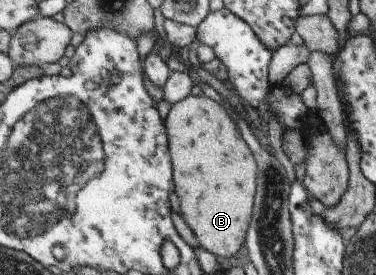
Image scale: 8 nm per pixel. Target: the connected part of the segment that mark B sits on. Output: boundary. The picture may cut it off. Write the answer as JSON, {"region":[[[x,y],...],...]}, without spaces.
{"region":[[[190,95],[172,105],[167,115],[166,126],[171,141],[171,155],[175,165],[175,185],[177,195],[181,197],[183,217],[197,233],[197,241],[201,247],[215,256],[233,257],[239,249],[246,245],[250,223],[254,215],[254,203],[257,193],[257,161],[245,143],[237,123],[229,115],[229,111],[213,101],[207,95]]]}

